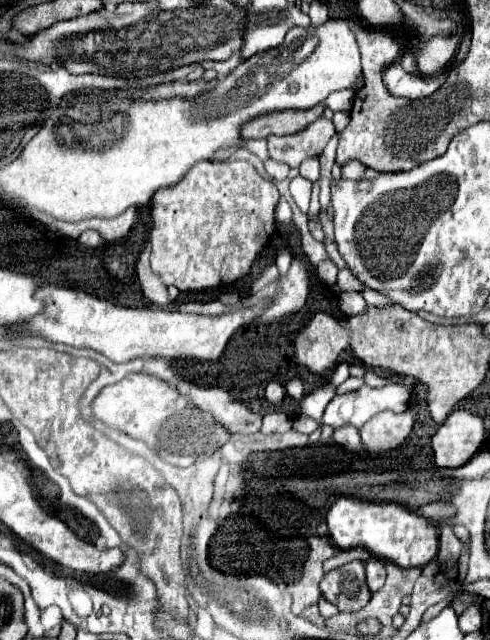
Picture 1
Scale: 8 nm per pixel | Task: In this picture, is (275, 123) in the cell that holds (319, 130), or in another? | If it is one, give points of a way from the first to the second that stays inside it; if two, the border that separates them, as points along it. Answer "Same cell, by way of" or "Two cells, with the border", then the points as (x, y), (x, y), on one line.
Two cells, with the border (267, 139), (272, 135), (289, 135), (301, 132), (301, 130), (307, 129), (311, 122), (314, 122), (323, 115)

